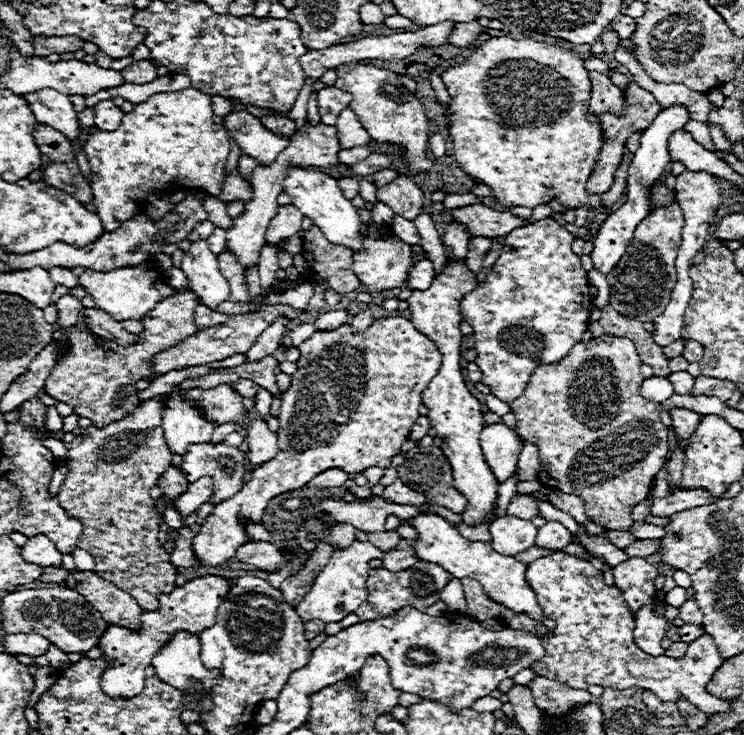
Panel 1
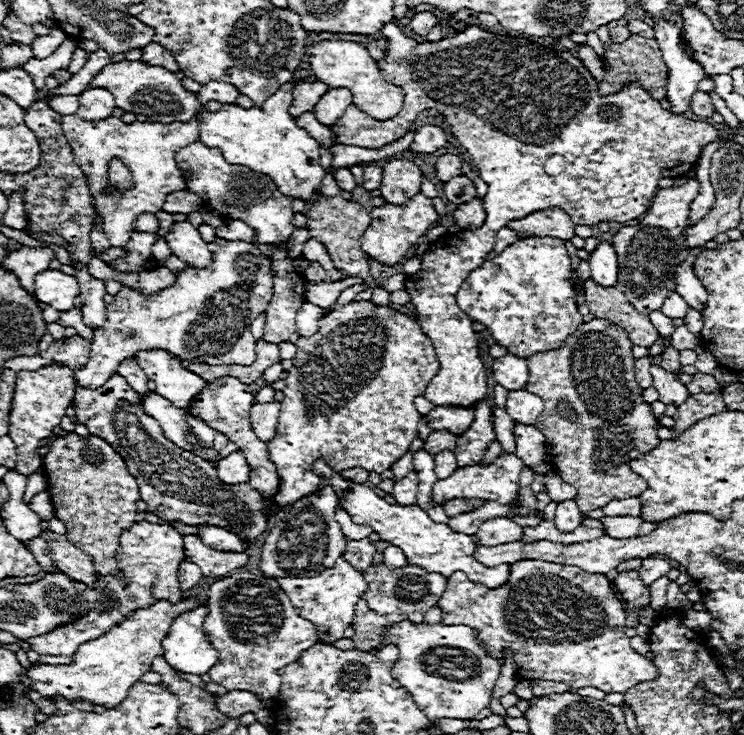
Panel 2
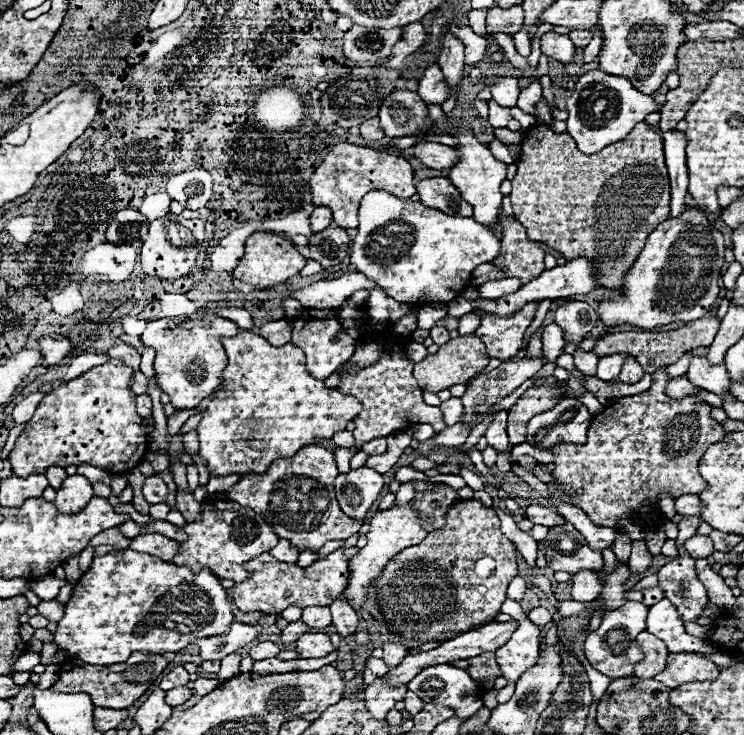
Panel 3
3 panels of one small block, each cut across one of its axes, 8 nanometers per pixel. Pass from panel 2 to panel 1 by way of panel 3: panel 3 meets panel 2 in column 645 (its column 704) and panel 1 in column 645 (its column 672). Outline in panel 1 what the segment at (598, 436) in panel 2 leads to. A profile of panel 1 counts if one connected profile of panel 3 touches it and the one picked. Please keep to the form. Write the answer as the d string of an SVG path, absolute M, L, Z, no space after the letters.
M604 334L590 342L576 344L564 360L536 368L524 392L512 402L512 412L518 420L518 434L538 446L538 480L556 490L580 496L588 516L606 530L628 530L632 526L634 520L630 518L630 512L650 494L654 476L668 454L668 426L660 422L662 408L658 402L640 396L638 388L642 382L640 356L634 342L624 336Z

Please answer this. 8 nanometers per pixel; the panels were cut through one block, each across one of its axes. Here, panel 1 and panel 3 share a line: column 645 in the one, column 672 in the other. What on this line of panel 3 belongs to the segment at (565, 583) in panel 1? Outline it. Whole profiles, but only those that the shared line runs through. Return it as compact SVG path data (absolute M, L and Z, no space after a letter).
M670 652L666 668L654 676L654 680L662 682L668 688L678 688L690 682L714 682L718 674L720 668L706 656L694 652Z

